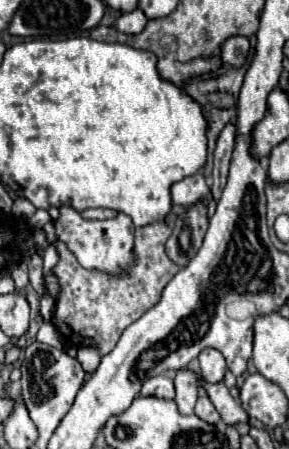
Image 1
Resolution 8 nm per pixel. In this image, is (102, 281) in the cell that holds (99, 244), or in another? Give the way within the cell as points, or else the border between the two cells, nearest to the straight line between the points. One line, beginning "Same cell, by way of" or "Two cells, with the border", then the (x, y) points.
Two cells, with the border (73, 253), (75, 255), (75, 258), (77, 258), (79, 264), (81, 264), (83, 268), (105, 271), (108, 272), (111, 276), (123, 275), (129, 269)

